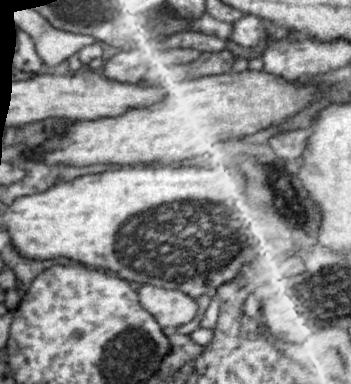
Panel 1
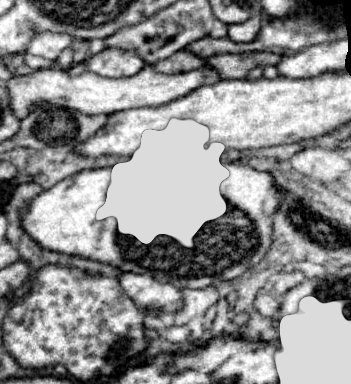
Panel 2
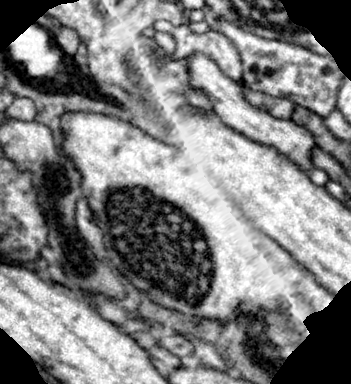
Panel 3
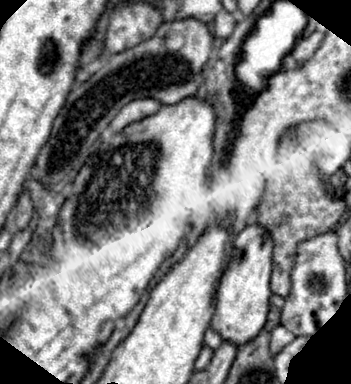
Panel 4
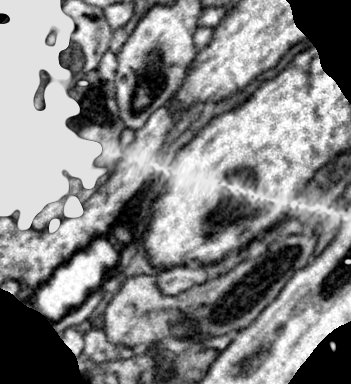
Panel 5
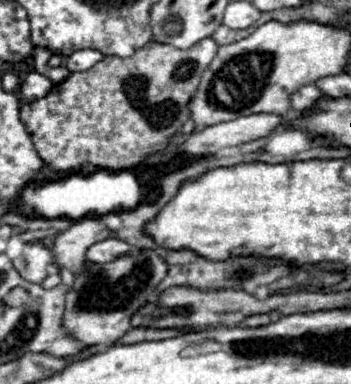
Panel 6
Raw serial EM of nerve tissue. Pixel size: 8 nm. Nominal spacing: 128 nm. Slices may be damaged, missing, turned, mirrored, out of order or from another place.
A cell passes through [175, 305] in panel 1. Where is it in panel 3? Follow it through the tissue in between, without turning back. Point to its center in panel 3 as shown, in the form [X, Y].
[88, 229]

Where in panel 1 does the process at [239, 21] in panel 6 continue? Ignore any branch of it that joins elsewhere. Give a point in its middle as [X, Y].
[247, 33]

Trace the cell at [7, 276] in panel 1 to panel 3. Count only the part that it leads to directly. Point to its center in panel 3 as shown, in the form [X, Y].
[22, 109]

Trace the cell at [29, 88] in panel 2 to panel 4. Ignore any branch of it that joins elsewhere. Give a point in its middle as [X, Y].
[239, 314]

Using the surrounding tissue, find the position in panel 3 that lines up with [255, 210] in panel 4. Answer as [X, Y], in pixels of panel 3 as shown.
[210, 118]

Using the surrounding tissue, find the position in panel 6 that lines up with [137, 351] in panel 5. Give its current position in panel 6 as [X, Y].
[48, 293]

